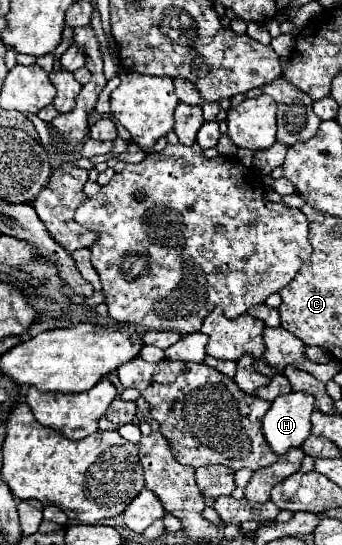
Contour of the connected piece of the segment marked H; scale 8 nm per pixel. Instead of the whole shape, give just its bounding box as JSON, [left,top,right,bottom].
[262,392,314,456]

